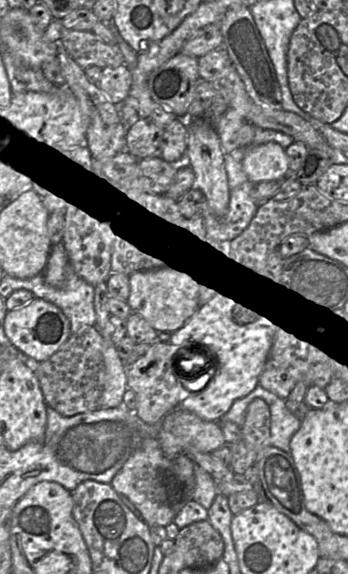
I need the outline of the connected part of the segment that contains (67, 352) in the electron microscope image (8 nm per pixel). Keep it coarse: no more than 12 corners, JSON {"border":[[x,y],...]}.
{"border":[[95,326],[33,371],[47,406],[98,409],[106,374]]}

